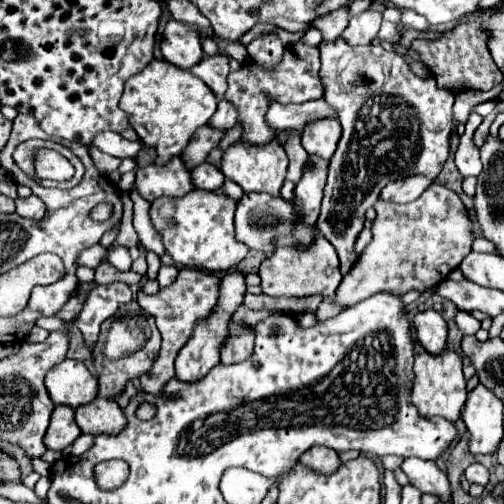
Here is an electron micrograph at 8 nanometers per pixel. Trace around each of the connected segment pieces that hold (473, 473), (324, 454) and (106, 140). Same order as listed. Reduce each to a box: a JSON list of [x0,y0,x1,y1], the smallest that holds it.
[[464,464,490,486],[300,448,340,472],[94,132,140,158]]

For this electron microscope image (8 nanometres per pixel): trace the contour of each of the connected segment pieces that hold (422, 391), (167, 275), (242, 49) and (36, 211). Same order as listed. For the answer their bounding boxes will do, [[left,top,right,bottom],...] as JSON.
[[412,344,466,422],[156,266,178,288],[226,42,249,64],[16,196,46,220]]

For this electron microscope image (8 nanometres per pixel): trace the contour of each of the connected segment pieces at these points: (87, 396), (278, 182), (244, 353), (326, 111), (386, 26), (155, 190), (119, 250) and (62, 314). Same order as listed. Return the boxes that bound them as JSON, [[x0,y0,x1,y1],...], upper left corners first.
[[46,360,98,406],[220,142,288,196],[222,326,254,364],[266,98,336,132],[378,22,400,42],[136,158,194,202],[108,246,132,270],[56,282,94,322]]

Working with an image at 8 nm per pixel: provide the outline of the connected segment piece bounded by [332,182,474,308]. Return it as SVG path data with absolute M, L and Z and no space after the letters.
M432 182L416 202L394 204L378 200L374 204L376 220L372 242L364 248L358 264L342 278L334 304L348 308L376 292L394 292L400 296L408 290L426 292L448 278L452 270L472 252L472 222L456 192Z

